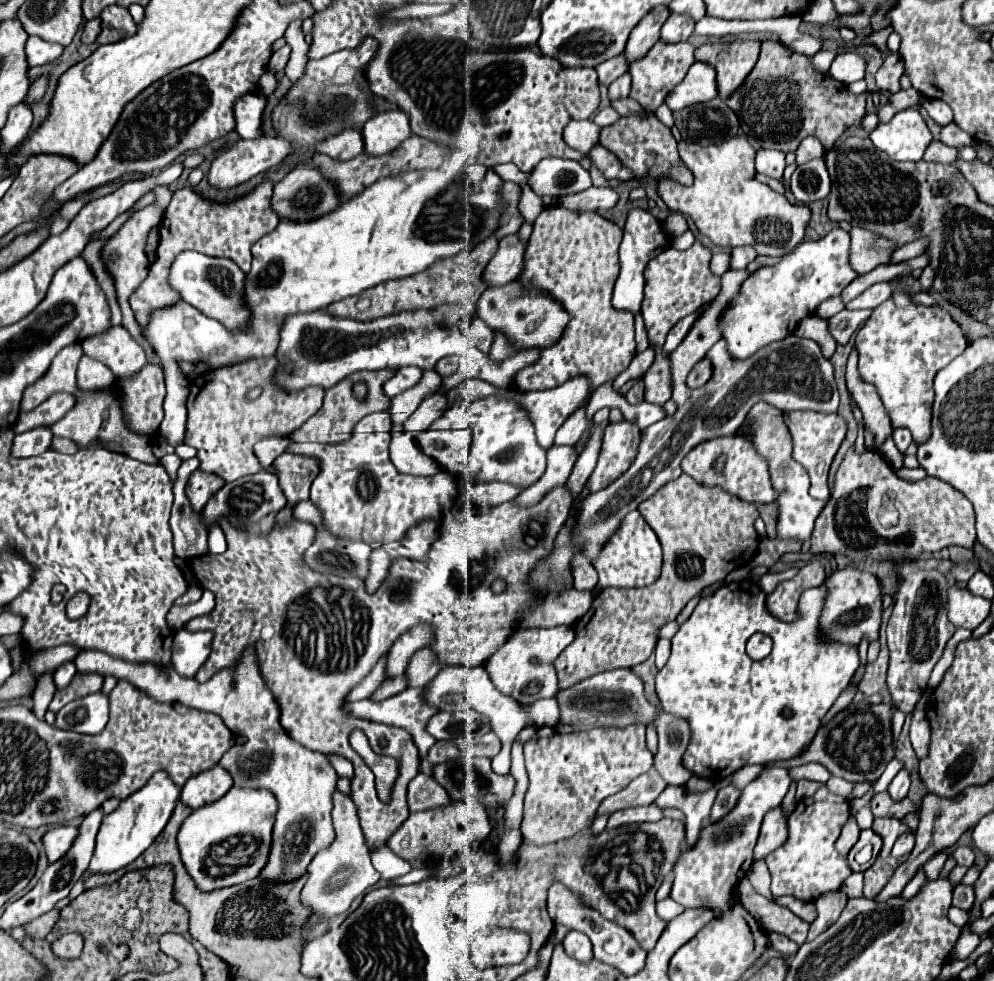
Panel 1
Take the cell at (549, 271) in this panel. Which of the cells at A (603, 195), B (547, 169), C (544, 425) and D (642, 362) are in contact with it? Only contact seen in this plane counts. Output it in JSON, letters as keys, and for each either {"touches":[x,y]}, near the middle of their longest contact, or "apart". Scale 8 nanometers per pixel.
{"A":{"touches":[574,211]},"B":{"touches":[550,195]},"C":{"touches":[558,385]},"D":{"touches":[625,369]}}

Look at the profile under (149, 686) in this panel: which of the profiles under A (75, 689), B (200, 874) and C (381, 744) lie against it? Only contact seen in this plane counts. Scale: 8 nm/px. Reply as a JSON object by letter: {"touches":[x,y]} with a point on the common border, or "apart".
{"A":{"touches":[91,672]},"B":{"touches":[272,824]},"C":{"touches":[269,690]}}

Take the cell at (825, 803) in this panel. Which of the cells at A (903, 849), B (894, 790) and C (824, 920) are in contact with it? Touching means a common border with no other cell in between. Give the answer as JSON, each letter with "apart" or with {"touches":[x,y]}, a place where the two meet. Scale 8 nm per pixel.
{"A":"apart","B":"apart","C":{"touches":[824,893]}}

